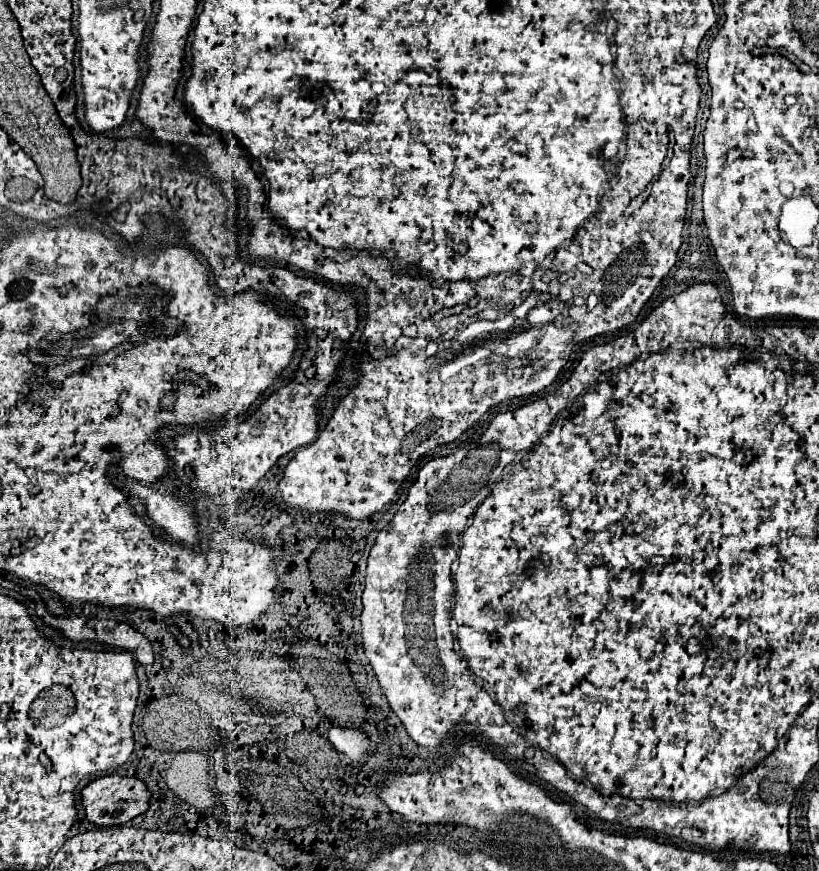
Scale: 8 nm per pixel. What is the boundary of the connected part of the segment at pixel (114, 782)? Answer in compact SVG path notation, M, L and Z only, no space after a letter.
M105 775L91 781L87 787L83 787L81 795L83 795L87 819L101 827L113 827L113 825L123 825L131 821L149 809L151 799L151 791L141 779L131 779L131 777L121 777L121 775Z

